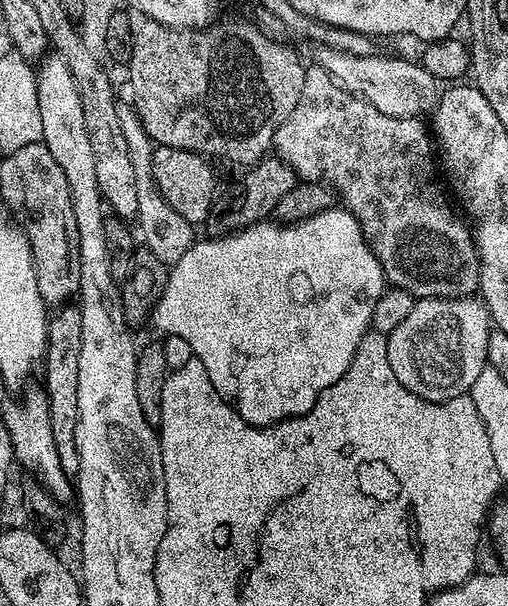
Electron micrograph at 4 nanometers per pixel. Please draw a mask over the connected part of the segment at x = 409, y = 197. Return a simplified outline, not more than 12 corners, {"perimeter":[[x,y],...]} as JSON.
{"perimeter":[[322,66],[272,149],[352,212],[390,287],[467,298],[475,234],[421,118]]}

